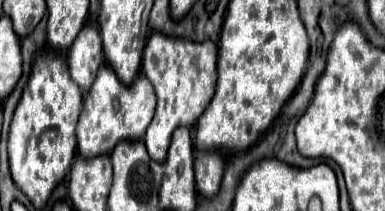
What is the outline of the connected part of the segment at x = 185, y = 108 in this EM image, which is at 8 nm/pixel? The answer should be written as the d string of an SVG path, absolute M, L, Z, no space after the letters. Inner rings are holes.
M154 32L148 38L142 58L142 72L154 86L154 92L158 96L158 106L154 120L146 130L144 146L154 162L164 162L172 132L180 126L190 128L212 100L216 90L216 56L218 48L210 40L194 44L180 38L168 38L158 32Z

